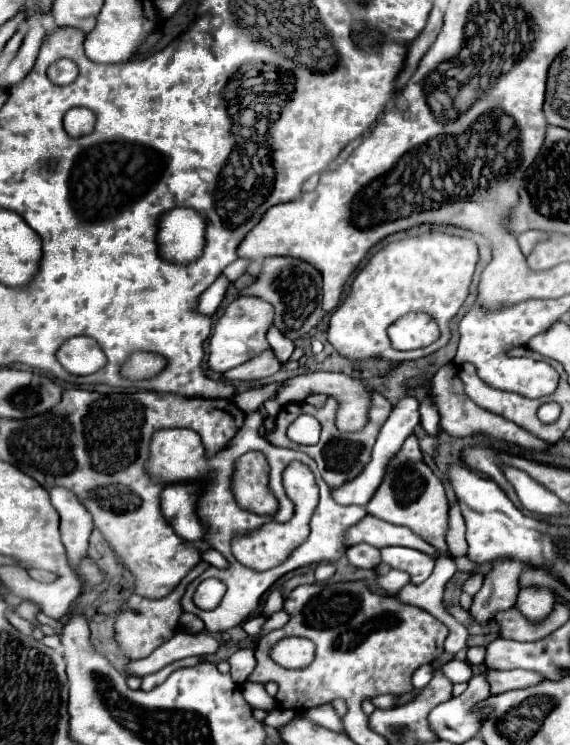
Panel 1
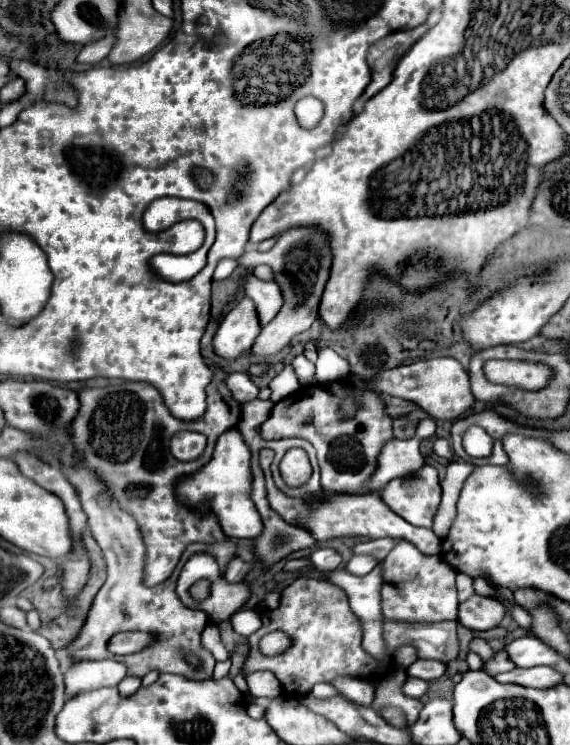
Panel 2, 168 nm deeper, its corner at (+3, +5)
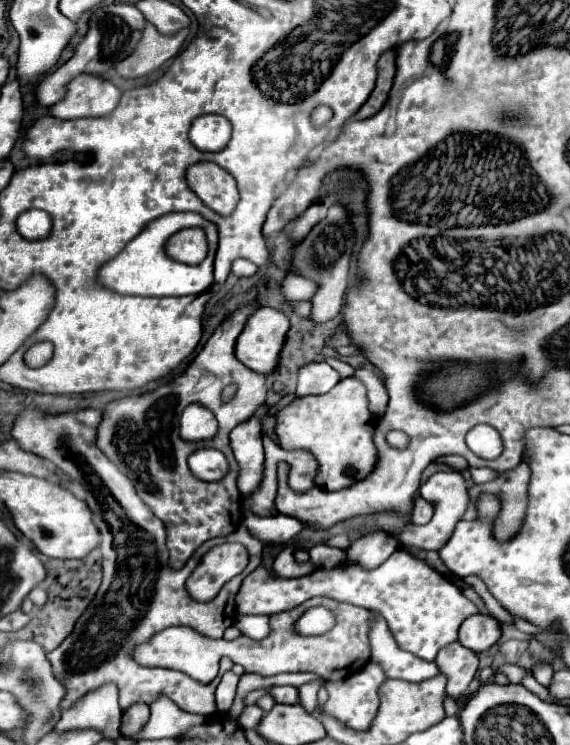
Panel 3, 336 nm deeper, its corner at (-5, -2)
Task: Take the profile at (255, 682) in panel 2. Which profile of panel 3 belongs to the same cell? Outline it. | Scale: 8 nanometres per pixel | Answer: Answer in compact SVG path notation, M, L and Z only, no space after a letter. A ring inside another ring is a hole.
M275 686L269 690L275 702L279 704L297 704L299 702L299 690L295 686Z

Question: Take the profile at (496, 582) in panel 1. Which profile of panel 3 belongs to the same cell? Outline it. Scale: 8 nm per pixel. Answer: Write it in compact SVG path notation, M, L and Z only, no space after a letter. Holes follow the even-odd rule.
M475 614L459 628L459 644L473 650L475 654L489 650L501 636L501 626L495 618L485 614Z

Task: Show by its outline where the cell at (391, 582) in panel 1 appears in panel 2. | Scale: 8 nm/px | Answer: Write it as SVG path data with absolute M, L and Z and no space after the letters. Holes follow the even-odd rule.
M353 555L347 563L347 571L355 575L367 575L371 571L371 557L369 555Z

